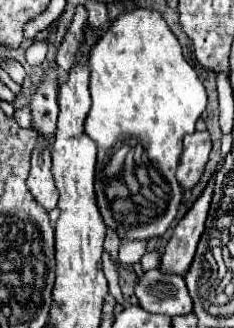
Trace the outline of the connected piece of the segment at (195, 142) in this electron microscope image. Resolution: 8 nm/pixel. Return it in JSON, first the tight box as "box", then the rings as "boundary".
{"box":[177,131,211,189],"boundary":[[[207,131],[191,133],[183,139],[183,153],[177,165],[177,179],[181,189],[191,189],[197,185],[203,167],[209,159],[211,151],[211,139]]]}

